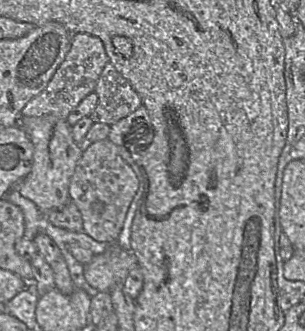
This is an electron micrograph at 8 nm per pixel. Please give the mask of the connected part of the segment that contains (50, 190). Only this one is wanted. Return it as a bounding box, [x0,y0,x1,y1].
[17,117,82,217]

